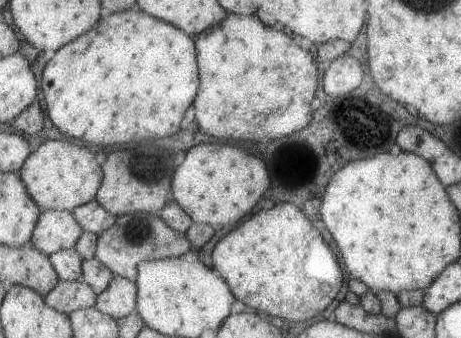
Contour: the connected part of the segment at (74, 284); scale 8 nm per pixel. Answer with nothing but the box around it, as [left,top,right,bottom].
[44,280,99,315]

